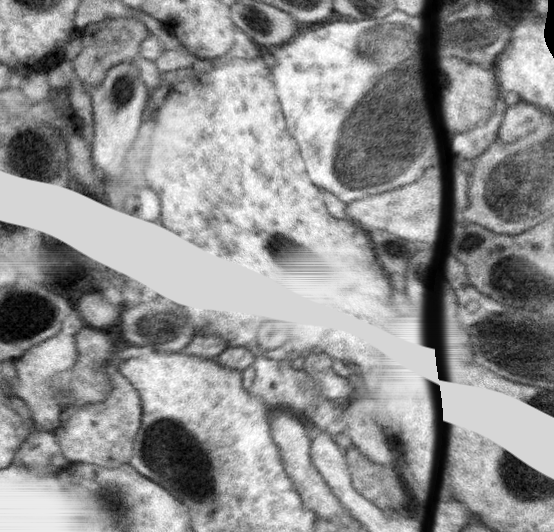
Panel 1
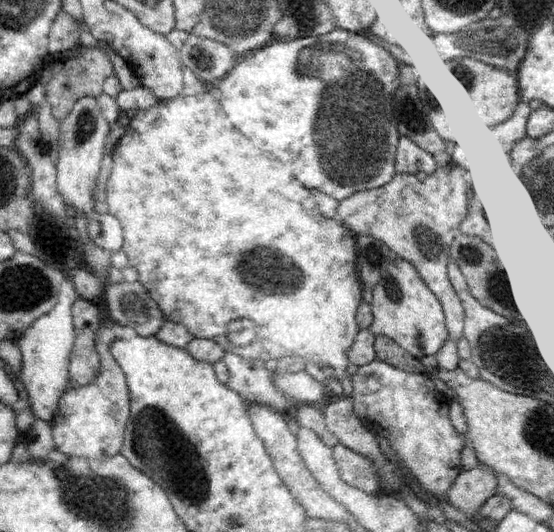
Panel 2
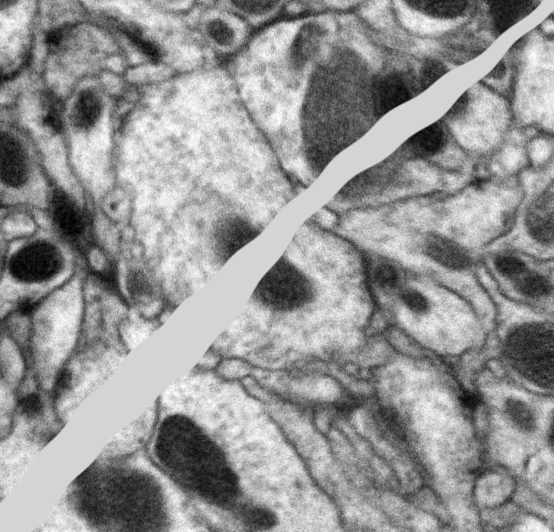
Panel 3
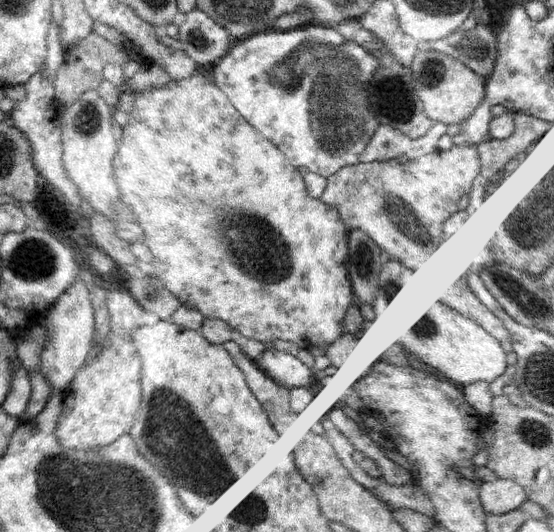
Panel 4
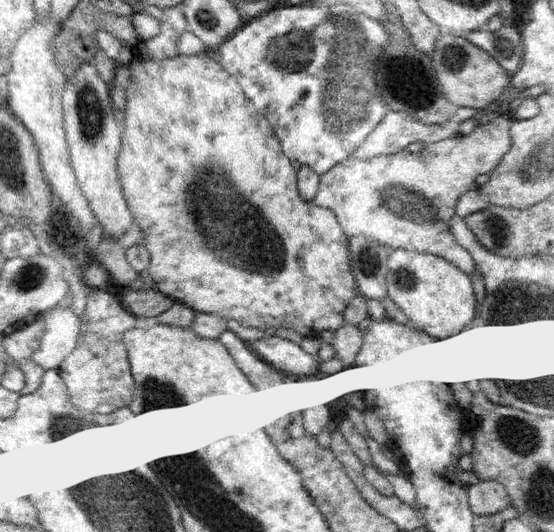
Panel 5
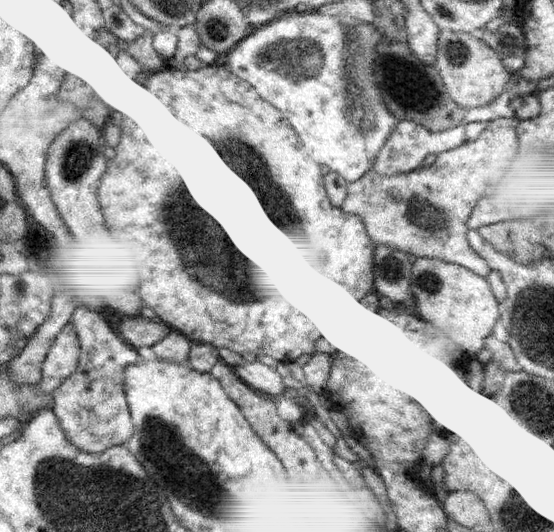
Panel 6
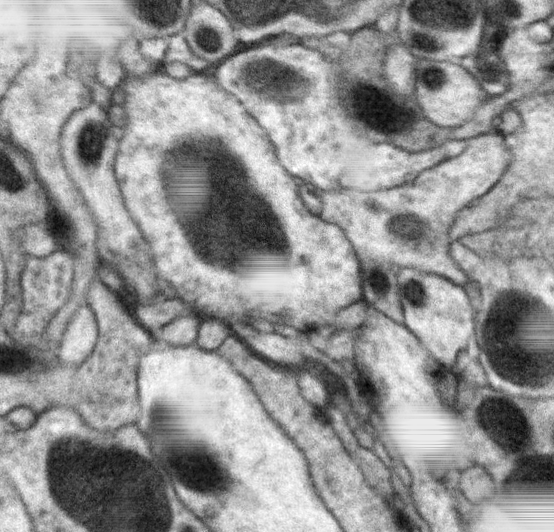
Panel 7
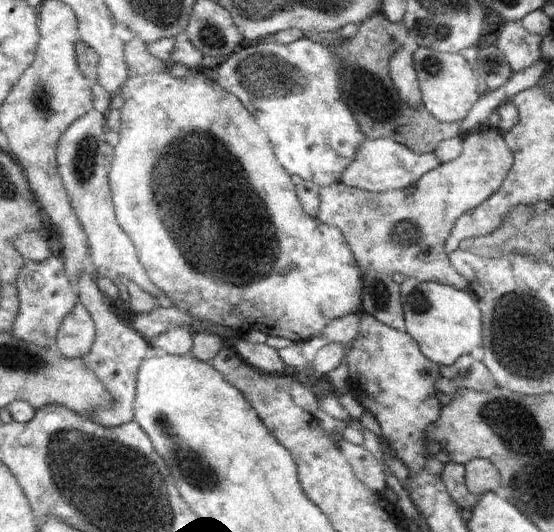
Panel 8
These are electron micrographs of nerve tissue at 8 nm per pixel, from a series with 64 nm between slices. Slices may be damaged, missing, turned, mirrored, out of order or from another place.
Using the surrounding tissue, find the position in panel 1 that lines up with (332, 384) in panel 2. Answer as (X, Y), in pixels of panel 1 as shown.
(355, 382)

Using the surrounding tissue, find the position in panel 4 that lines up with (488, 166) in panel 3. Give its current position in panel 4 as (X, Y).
(451, 138)

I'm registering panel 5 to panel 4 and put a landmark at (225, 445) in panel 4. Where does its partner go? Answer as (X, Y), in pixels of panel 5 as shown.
(230, 481)

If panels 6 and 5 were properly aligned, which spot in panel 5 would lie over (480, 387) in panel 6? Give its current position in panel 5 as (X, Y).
(466, 420)

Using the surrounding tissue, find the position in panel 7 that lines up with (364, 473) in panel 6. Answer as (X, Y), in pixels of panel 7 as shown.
(390, 465)

